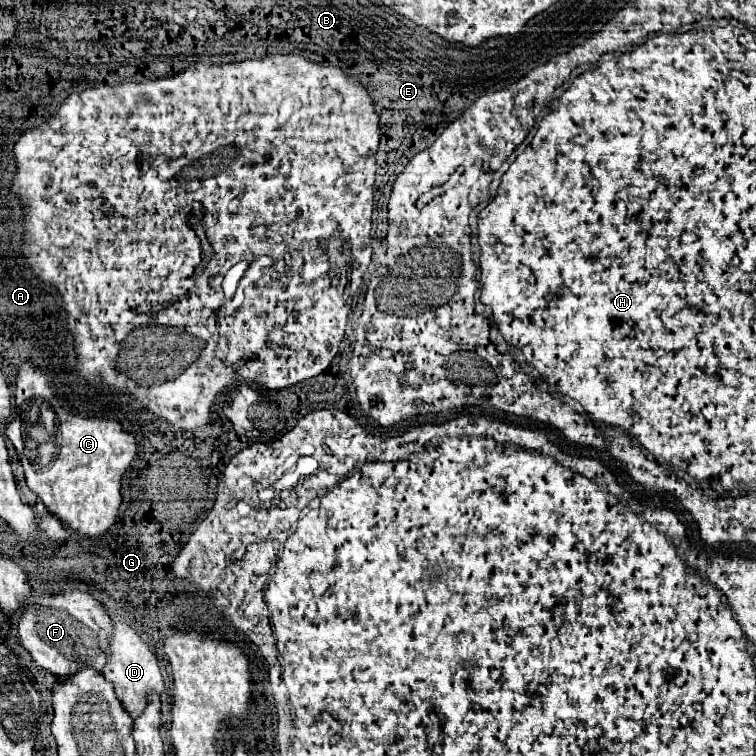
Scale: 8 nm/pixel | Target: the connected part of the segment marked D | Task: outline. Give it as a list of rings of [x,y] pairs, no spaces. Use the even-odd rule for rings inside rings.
[[[106,607],[106,613],[110,615],[110,621],[114,625],[114,631],[112,631],[112,637],[110,637],[108,661],[104,665],[102,675],[108,681],[114,683],[114,691],[116,691],[118,699],[122,701],[124,709],[132,717],[138,717],[144,711],[144,707],[146,707],[146,695],[150,691],[162,691],[164,689],[162,673],[160,673],[160,667],[158,667],[158,659],[148,649],[148,645],[142,641],[142,637],[120,615],[114,615],[108,607]]]

